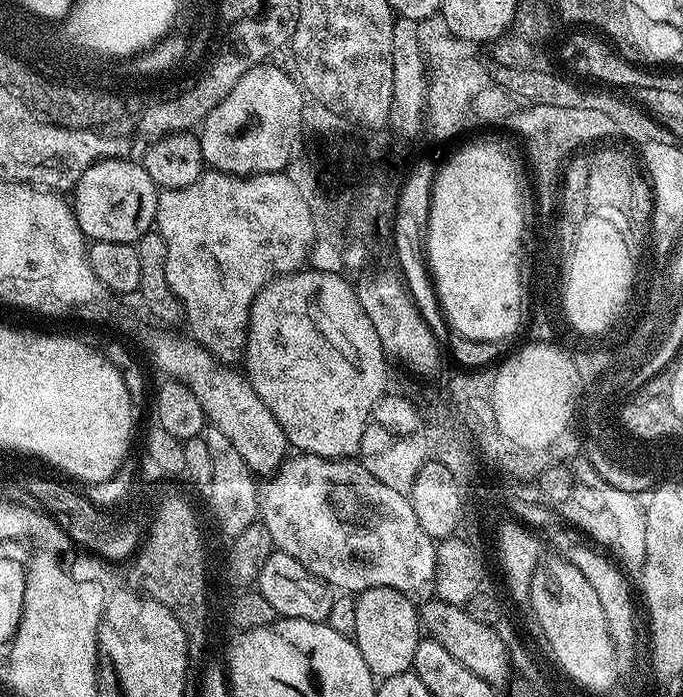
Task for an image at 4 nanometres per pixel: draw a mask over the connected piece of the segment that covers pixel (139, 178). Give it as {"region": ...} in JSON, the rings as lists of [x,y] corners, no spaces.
{"region":[[[110,159],[91,164],[78,178],[75,202],[79,205],[78,224],[89,241],[122,242],[135,245],[156,223],[158,189],[146,174],[143,163],[135,160]]]}

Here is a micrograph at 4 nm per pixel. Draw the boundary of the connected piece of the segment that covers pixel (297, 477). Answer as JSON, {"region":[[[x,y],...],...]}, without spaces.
{"region":[[[309,452],[294,454],[284,462],[280,471],[275,476],[265,479],[259,485],[259,490],[259,519],[266,526],[266,530],[270,530],[270,538],[273,545],[279,551],[298,558],[298,562],[302,562],[302,566],[306,566],[306,570],[310,570],[310,574],[314,574],[333,589],[339,590],[344,594],[359,594],[370,590],[374,586],[386,586],[399,592],[412,594],[415,593],[415,588],[424,588],[427,584],[429,587],[435,581],[437,541],[433,540],[430,534],[426,534],[426,530],[422,530],[422,525],[418,522],[418,518],[414,514],[414,506],[411,499],[405,493],[398,490],[390,490],[390,486],[384,485],[383,482],[378,482],[378,478],[374,478],[374,474],[370,474],[370,470],[366,470],[366,466],[361,464],[359,459],[331,460],[330,458],[315,456]]]}

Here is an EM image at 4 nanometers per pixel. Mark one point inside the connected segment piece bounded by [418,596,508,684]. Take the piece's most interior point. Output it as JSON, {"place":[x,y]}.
{"place":[477,645]}

